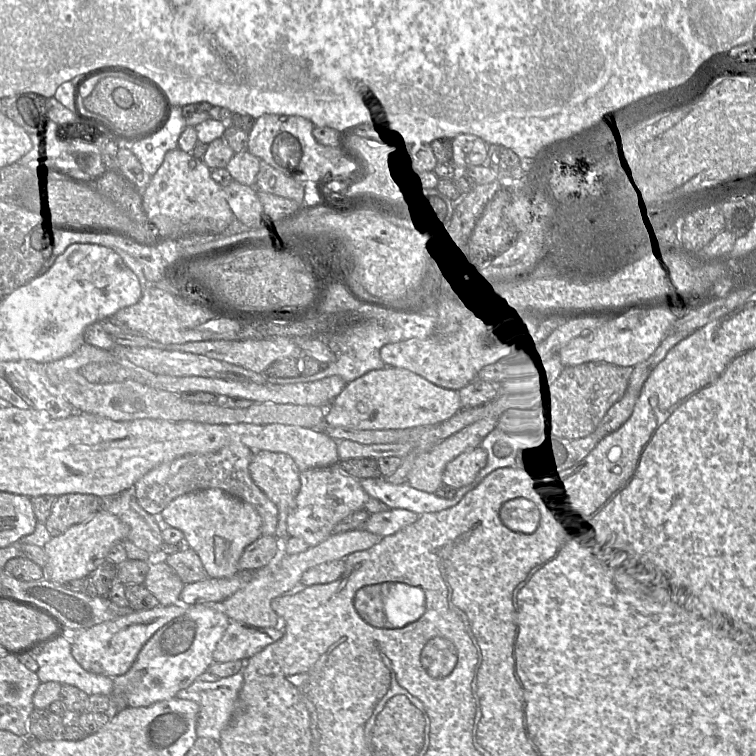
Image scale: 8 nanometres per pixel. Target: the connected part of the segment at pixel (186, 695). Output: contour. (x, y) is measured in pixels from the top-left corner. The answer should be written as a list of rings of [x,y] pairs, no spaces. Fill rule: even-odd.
[[[242,668],[232,676],[213,682],[195,680],[177,692],[175,698],[191,700],[199,706],[197,737],[208,737],[219,742],[222,730],[232,721],[243,680]]]

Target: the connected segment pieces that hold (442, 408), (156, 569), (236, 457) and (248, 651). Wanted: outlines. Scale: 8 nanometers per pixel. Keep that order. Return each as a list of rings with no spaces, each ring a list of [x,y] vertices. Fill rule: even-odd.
[[[386,366],[346,383],[325,408],[325,422],[359,430],[405,429],[441,423],[461,409],[458,391],[439,387],[410,370]]]
[[[165,562],[151,565],[143,584],[157,598],[161,606],[178,603],[185,585]]]
[[[231,442],[214,453],[184,455],[163,463],[142,476],[133,486],[135,497],[147,513],[159,516],[164,508],[179,496],[218,488],[251,504],[262,518],[261,534],[275,536],[278,508],[251,479],[248,468],[252,458],[253,452],[241,442]]]
[[[231,621],[215,647],[213,661],[247,661],[269,644],[279,640],[283,634],[283,629],[252,627]]]

